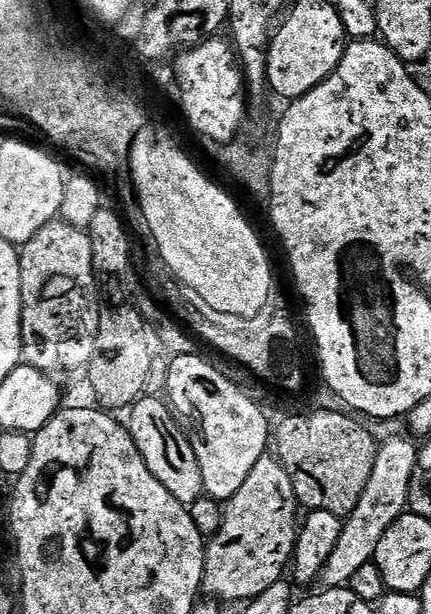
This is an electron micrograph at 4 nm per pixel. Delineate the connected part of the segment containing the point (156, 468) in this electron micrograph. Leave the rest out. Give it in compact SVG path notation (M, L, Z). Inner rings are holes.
M143 397L129 408L128 415L128 430L132 441L136 449L140 449L140 457L144 457L156 481L160 481L160 485L164 485L164 489L168 489L168 493L172 493L172 497L176 497L176 501L181 503L193 505L198 498L203 498L200 465L196 461L196 453L192 449L190 438L174 418L169 406L161 398Z

